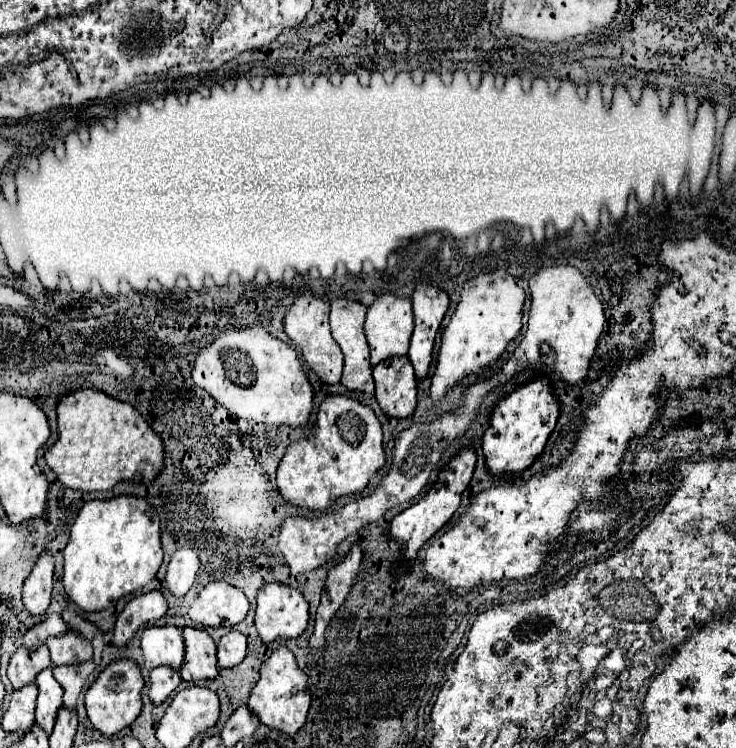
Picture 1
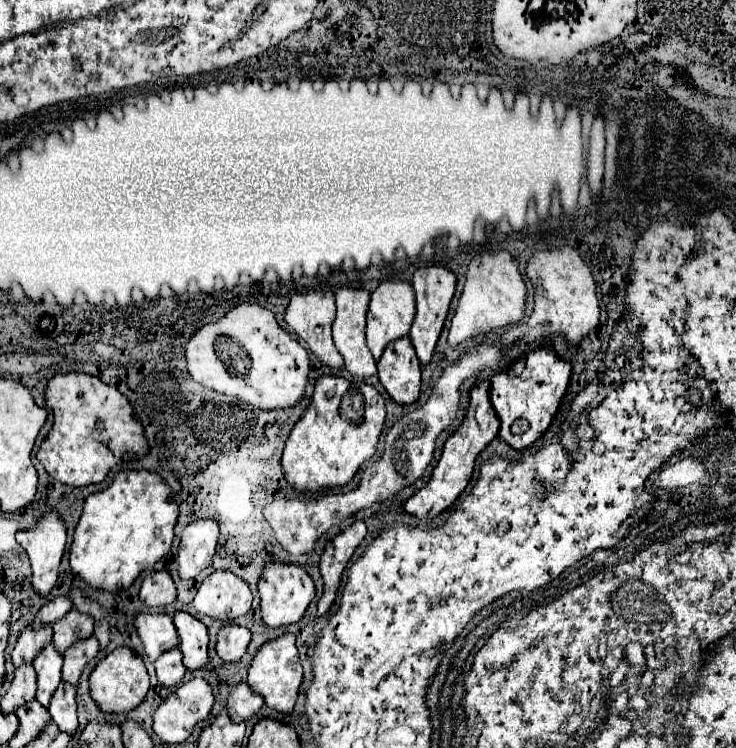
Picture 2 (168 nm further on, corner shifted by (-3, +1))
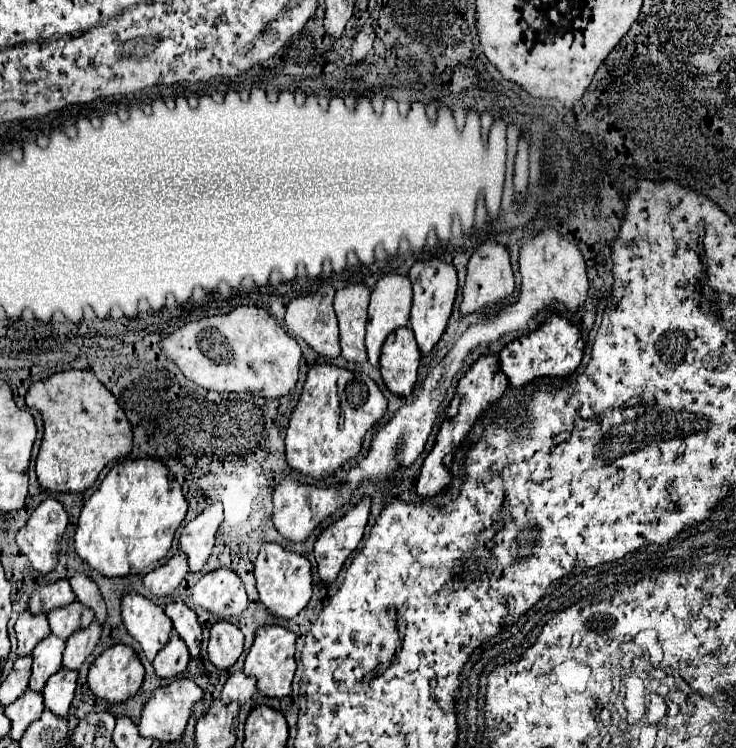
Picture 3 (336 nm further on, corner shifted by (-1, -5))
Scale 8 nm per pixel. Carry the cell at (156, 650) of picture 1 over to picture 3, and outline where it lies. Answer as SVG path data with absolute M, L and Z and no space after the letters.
M137 593L123 597L121 615L129 635L139 641L147 659L153 661L159 649L169 641L169 635L173 631L171 619L159 605Z

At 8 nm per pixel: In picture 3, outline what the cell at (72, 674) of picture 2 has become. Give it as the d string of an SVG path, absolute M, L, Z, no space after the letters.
M93 621L87 629L73 633L67 639L67 647L63 651L63 667L71 671L79 671L81 663L91 655L99 639L101 639L101 627L97 621Z

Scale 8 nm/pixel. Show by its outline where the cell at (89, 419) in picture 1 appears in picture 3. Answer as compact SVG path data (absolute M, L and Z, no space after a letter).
M63 371L29 387L27 405L43 415L45 435L37 455L37 479L43 489L81 493L89 489L103 467L127 457L133 447L133 429L113 393L91 371Z

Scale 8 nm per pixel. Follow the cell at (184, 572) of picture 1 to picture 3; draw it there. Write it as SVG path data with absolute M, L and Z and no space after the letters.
M215 503L183 527L179 537L179 549L187 555L191 573L199 573L207 563L221 519L223 519L221 503Z

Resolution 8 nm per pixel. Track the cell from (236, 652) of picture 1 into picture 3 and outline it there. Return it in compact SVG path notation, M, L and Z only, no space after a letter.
M227 621L211 627L209 661L219 669L229 669L243 653L243 633Z

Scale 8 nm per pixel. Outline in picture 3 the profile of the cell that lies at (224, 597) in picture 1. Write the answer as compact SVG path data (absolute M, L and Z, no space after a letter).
M215 569L193 587L193 603L221 619L229 619L241 615L249 601L241 579L231 569Z

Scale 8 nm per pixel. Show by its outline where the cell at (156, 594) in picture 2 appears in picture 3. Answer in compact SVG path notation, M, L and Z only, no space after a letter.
M179 553L179 555L171 557L169 563L165 563L163 567L149 571L143 577L143 585L155 597L169 597L179 587L185 573L187 573L187 557L183 553Z

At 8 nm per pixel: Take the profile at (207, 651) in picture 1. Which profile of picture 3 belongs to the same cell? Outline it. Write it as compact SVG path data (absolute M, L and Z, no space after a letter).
M181 601L169 603L165 607L165 613L167 613L167 617L171 617L175 631L185 641L191 659L197 659L199 651L201 651L201 639L203 639L203 631L201 631L201 625L197 621L197 615Z

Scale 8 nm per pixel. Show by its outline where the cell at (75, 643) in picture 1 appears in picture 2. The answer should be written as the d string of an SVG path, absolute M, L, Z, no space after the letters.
M71 609L65 617L53 623L53 643L63 653L69 645L79 639L87 639L93 635L93 617L87 613L79 613Z

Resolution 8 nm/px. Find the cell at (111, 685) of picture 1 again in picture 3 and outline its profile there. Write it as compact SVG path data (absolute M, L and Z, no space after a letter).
M113 645L93 661L87 683L95 697L121 703L139 691L143 677L145 669L137 653L127 645Z

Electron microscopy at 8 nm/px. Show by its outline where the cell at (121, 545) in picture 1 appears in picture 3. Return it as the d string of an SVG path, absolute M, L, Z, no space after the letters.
M139 459L119 463L85 501L75 531L75 551L105 577L141 573L169 553L185 511L187 501L181 487L161 461Z

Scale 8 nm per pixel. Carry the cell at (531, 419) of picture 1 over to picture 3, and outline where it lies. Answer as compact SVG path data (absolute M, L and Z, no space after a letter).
M551 317L531 335L509 343L499 353L499 365L505 377L509 379L509 385L513 389L519 389L527 383L533 383L537 377L559 377L559 379L569 377L579 367L581 357L583 357L583 339L579 329L563 317Z

